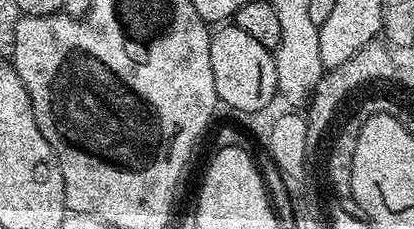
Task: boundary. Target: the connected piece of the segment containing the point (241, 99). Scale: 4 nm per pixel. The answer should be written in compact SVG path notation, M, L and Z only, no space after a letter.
M234 26L216 27L211 34L209 63L213 65L215 92L224 105L227 103L239 112L259 112L277 100L279 83L272 49L261 46L245 30Z

